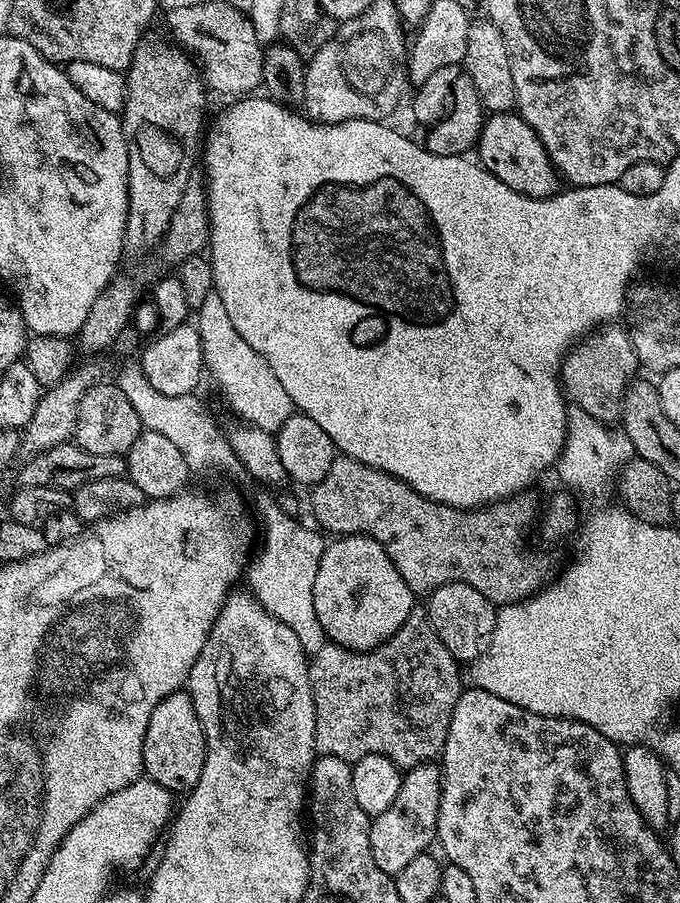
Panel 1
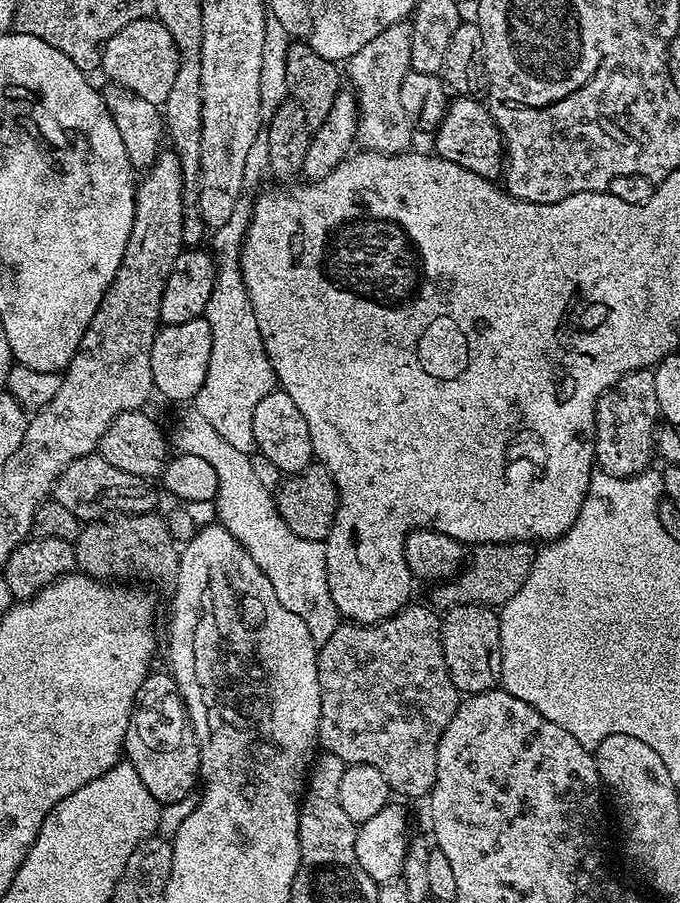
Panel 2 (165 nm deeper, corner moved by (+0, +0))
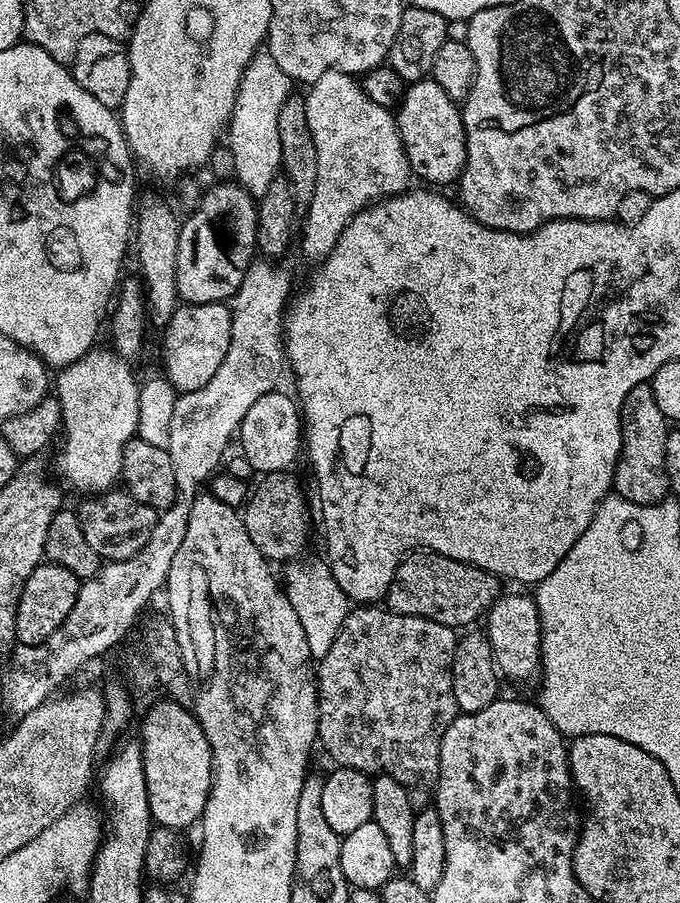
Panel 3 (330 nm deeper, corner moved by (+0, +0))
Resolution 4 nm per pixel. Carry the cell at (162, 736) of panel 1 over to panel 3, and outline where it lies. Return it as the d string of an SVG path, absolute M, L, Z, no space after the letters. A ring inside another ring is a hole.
M161 698L140 724L140 749L146 774L150 814L161 828L188 830L204 812L212 785L210 742L189 709L169 698Z

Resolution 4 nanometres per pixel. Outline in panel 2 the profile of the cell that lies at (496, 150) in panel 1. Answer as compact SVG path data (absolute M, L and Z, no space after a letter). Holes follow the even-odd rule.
M456 96L449 103L446 114L434 133L434 152L443 160L454 162L474 174L496 178L501 175L506 160L504 137L488 112L487 103L480 101L479 104L478 101L476 96Z

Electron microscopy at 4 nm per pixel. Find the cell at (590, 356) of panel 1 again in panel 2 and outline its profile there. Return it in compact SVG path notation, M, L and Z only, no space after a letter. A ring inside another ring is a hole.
M652 368L628 372L617 382L615 390L603 392L596 403L595 467L601 472L614 474L616 478L637 476L645 471L651 465L648 463L654 460L654 433L660 419Z

